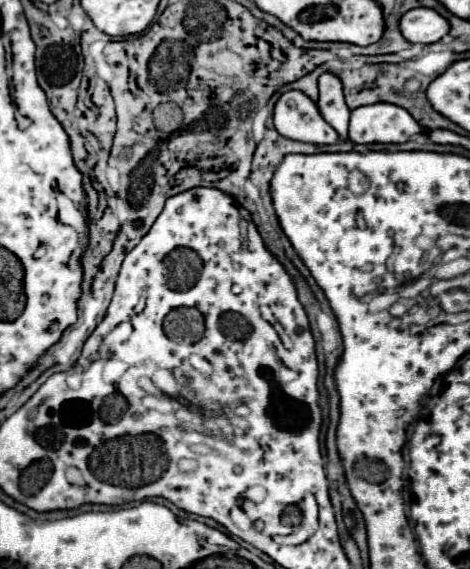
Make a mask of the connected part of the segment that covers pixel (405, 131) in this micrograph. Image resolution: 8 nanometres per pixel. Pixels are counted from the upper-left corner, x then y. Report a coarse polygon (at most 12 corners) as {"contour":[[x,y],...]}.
{"contour":[[402,107],[350,115],[354,143],[404,143],[422,127]]}

